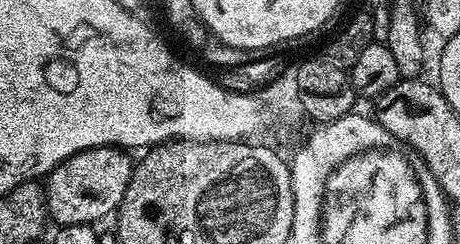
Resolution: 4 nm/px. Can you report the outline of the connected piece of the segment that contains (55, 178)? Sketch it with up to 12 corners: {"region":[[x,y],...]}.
{"region":[[117,146],[66,158],[45,178],[56,227],[99,224],[131,183]]}

